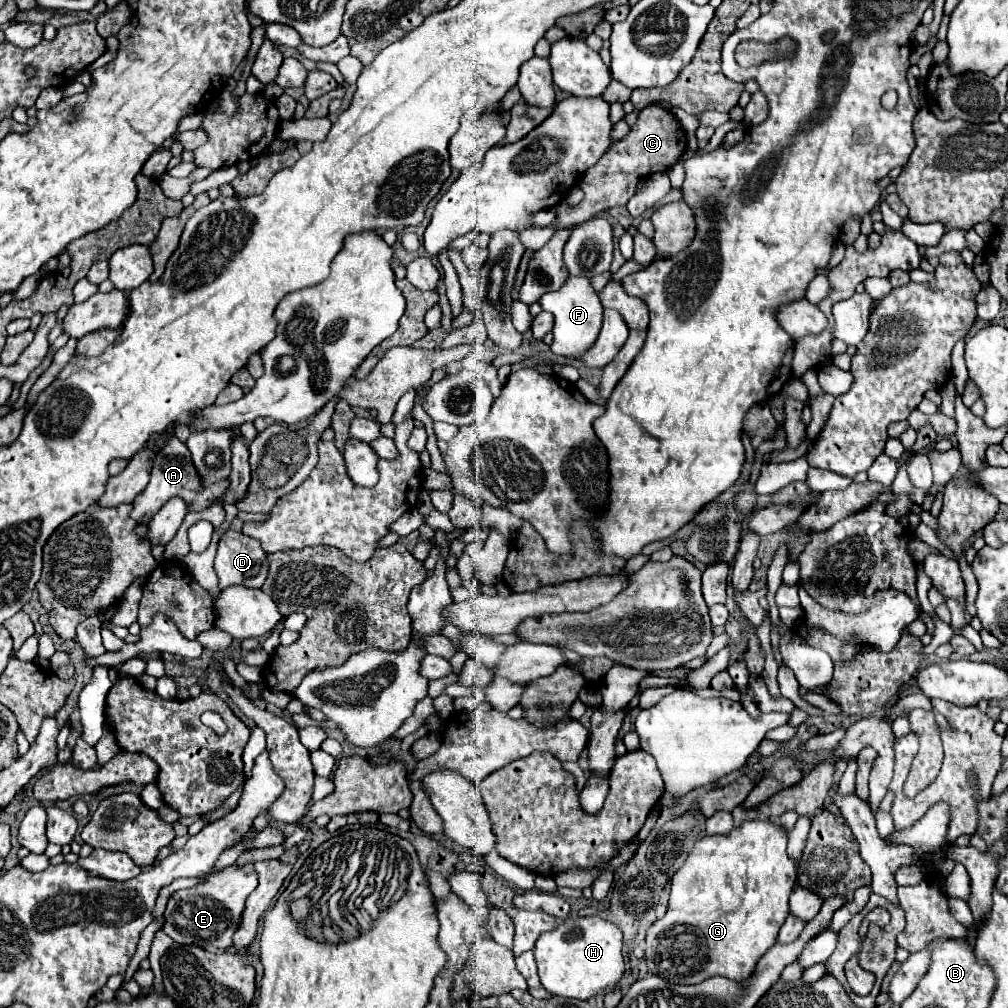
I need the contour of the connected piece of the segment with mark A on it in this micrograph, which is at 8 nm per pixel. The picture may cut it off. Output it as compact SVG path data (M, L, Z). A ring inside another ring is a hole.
M174 434L166 436L166 444L154 454L152 460L152 470L150 470L150 482L148 486L134 498L134 510L130 512L130 516L138 518L140 522L150 520L162 506L166 500L170 500L172 496L180 496L182 500L186 500L186 504L190 504L190 510L202 510L208 508L212 504L214 498L218 498L224 490L228 488L228 484L214 484L210 488L206 488L202 484L202 480L198 480L198 472L190 460L190 452L186 448L184 442L180 442Z

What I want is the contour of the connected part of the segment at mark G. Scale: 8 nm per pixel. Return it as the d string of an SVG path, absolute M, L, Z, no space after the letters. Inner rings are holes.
M746 820L742 826L734 828L726 836L704 836L704 838L696 840L696 844L690 850L684 866L672 878L668 912L660 920L662 930L656 936L658 944L654 944L654 938L646 938L646 962L648 962L648 966L654 970L654 974L670 980L672 984L700 984L702 980L712 978L712 976L724 976L724 978L730 978L730 980L746 980L754 972L758 960L768 952L768 948L774 946L778 930L784 924L786 916L790 914L788 896L792 894L794 886L796 886L796 862L788 854L788 830L784 830L780 824L774 824L772 820Z

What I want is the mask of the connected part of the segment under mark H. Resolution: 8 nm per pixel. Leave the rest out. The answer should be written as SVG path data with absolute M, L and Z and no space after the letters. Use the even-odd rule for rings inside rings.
M600 916L588 918L566 918L558 928L544 932L534 946L538 974L542 986L550 994L564 998L588 1000L602 992L616 988L624 974L624 956L622 956L622 932L610 920Z

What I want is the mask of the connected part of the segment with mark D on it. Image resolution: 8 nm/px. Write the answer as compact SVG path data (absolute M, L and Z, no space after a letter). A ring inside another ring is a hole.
M230 528L218 540L214 570L218 574L220 588L230 584L262 588L268 578L268 554L260 540Z

